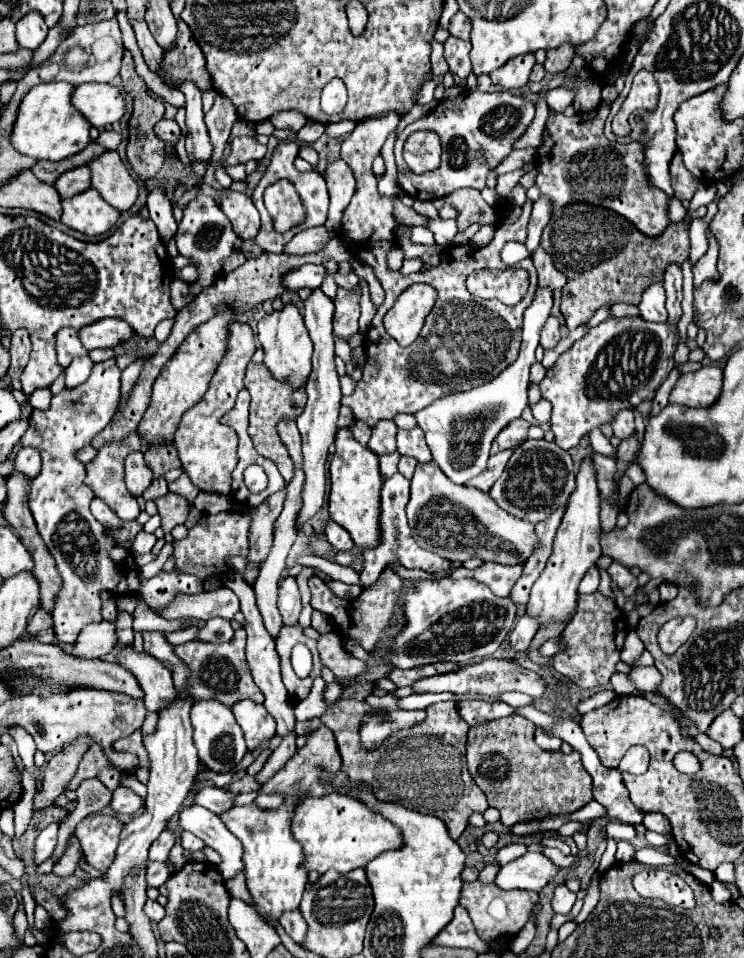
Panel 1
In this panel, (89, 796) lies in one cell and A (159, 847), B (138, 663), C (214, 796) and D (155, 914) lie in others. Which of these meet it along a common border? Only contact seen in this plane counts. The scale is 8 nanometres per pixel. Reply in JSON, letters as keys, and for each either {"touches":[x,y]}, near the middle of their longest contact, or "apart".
{"A":"apart","B":"apart","C":"apart","D":"apart"}

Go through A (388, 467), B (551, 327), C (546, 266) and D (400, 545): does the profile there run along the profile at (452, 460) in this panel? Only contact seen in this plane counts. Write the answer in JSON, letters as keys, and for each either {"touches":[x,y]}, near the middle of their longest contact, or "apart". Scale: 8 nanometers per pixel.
{"A":"apart","B":{"touches":[541,330]},"C":{"touches":[545,287]},"D":"apart"}

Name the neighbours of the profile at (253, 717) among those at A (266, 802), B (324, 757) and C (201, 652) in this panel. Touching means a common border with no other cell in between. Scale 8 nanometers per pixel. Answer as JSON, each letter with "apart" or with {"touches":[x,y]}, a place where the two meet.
{"A":"apart","B":"apart","C":{"touches":[248,699]}}

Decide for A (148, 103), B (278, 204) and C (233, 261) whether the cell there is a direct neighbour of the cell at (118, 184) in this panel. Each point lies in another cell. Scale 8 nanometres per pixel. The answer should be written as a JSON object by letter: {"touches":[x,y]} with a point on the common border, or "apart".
{"A":{"touches":[132,174]},"B":"apart","C":"apart"}

